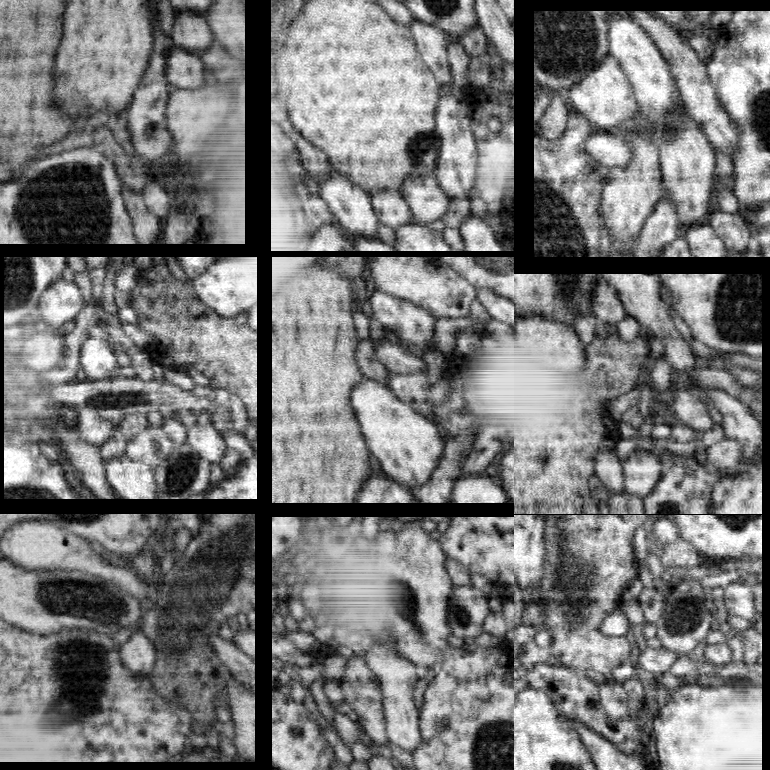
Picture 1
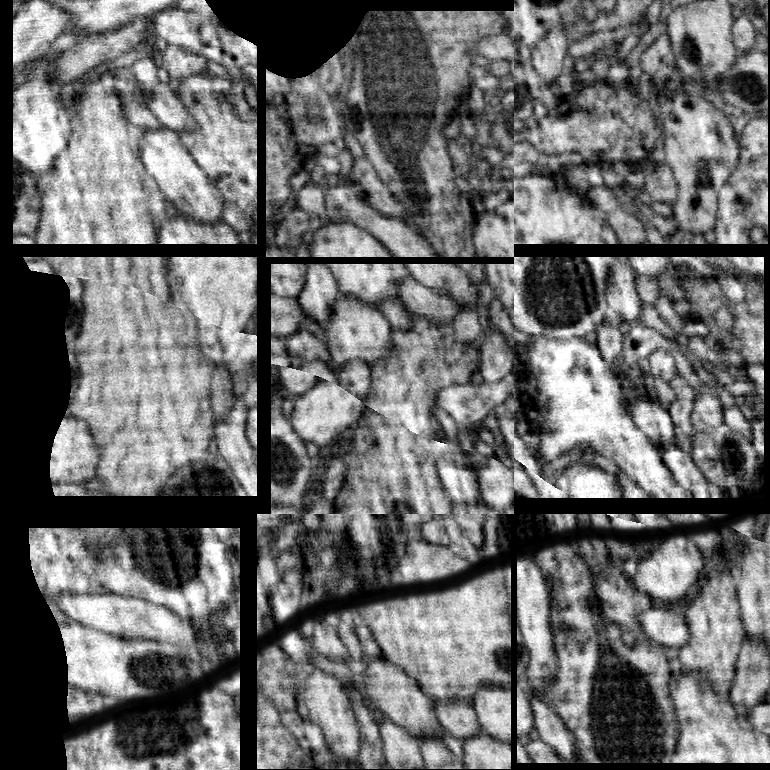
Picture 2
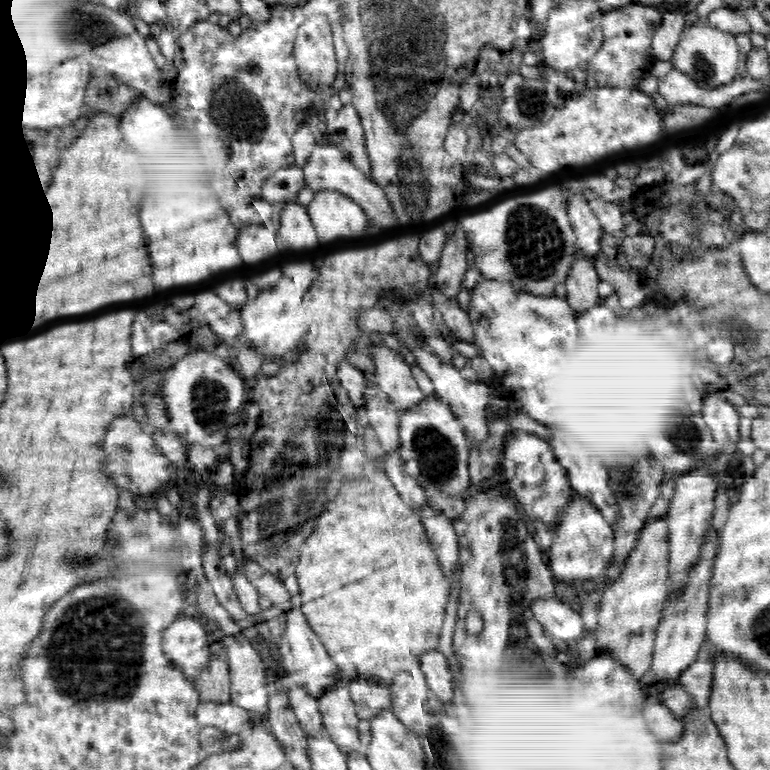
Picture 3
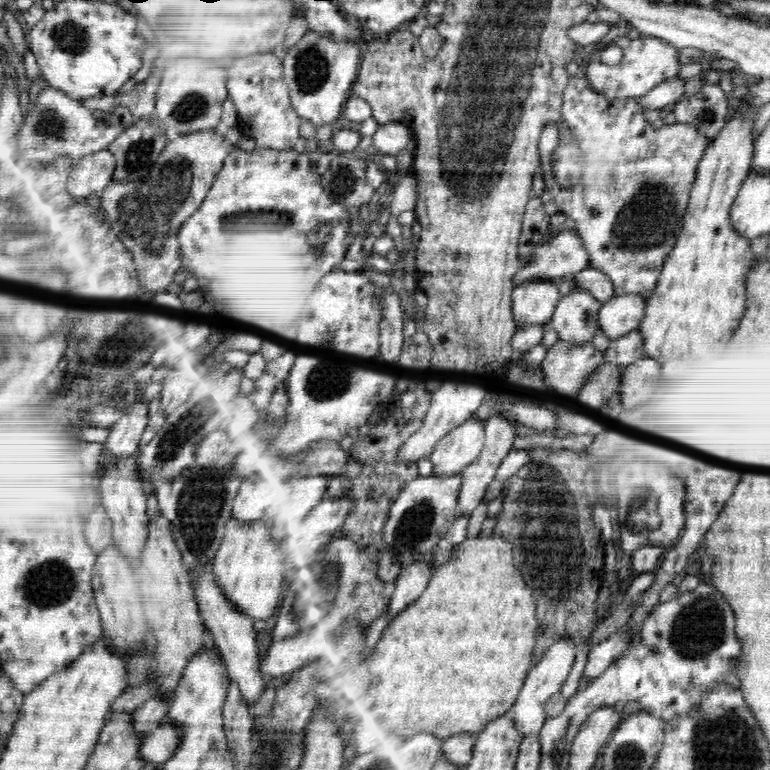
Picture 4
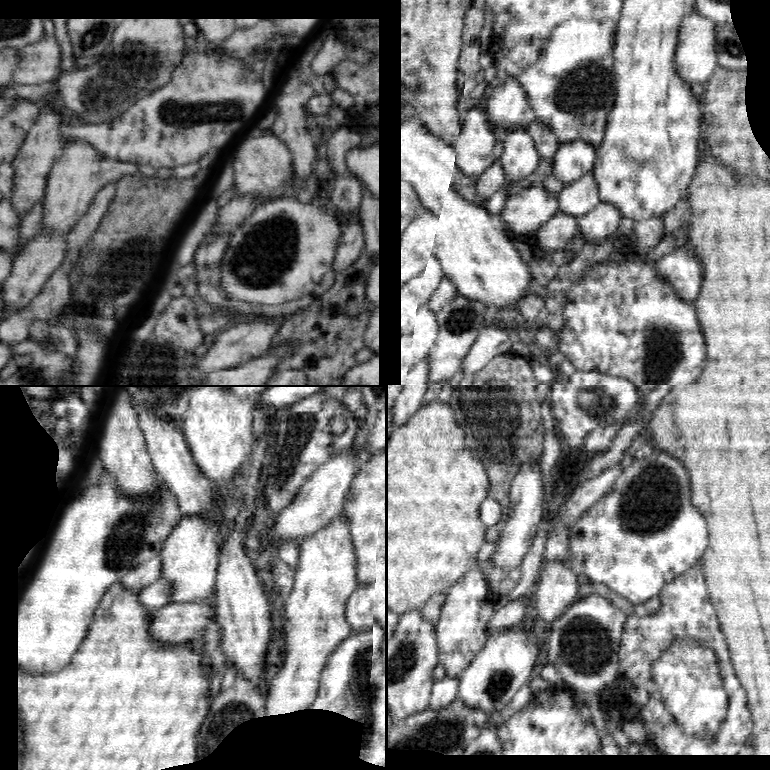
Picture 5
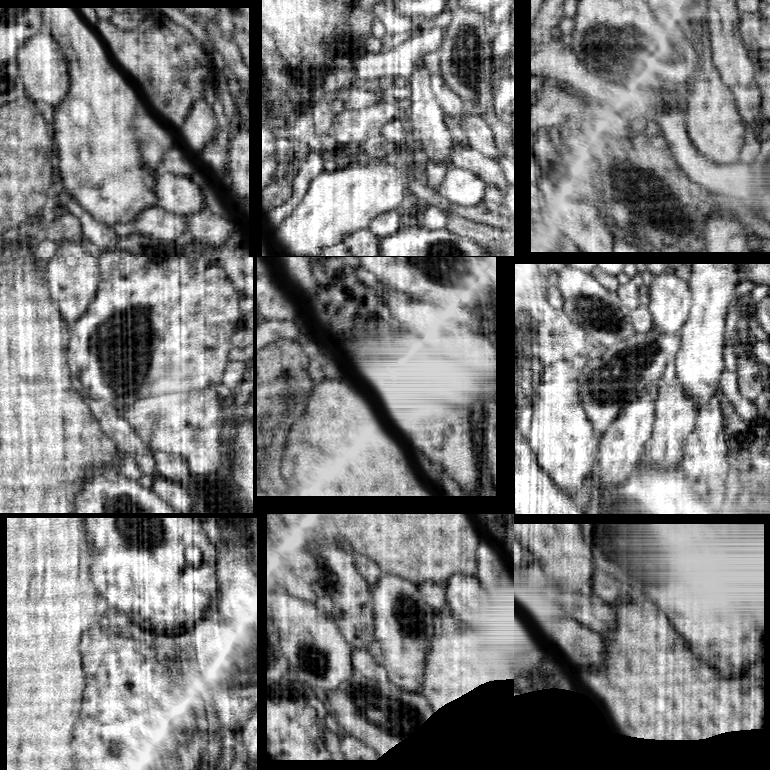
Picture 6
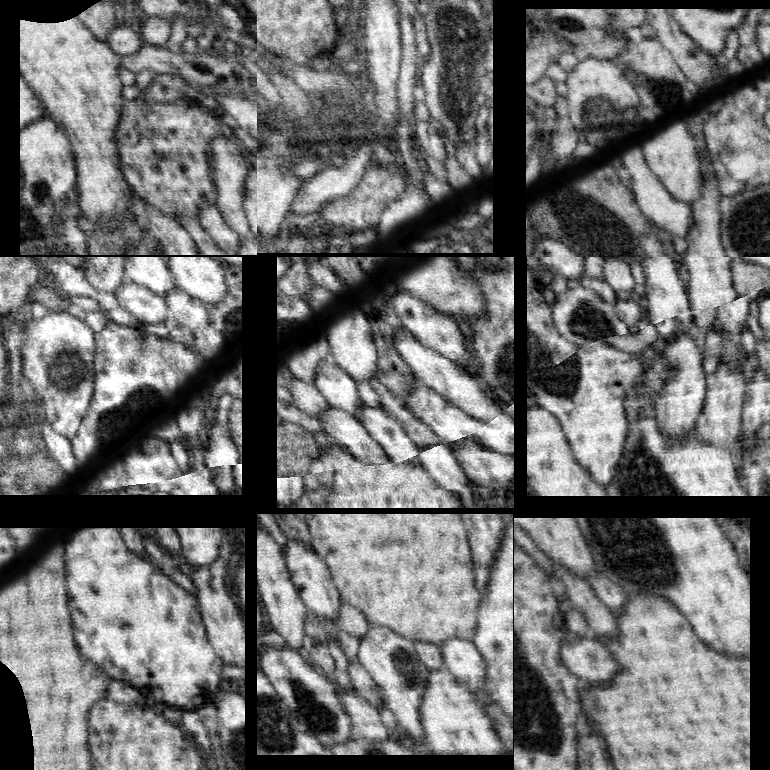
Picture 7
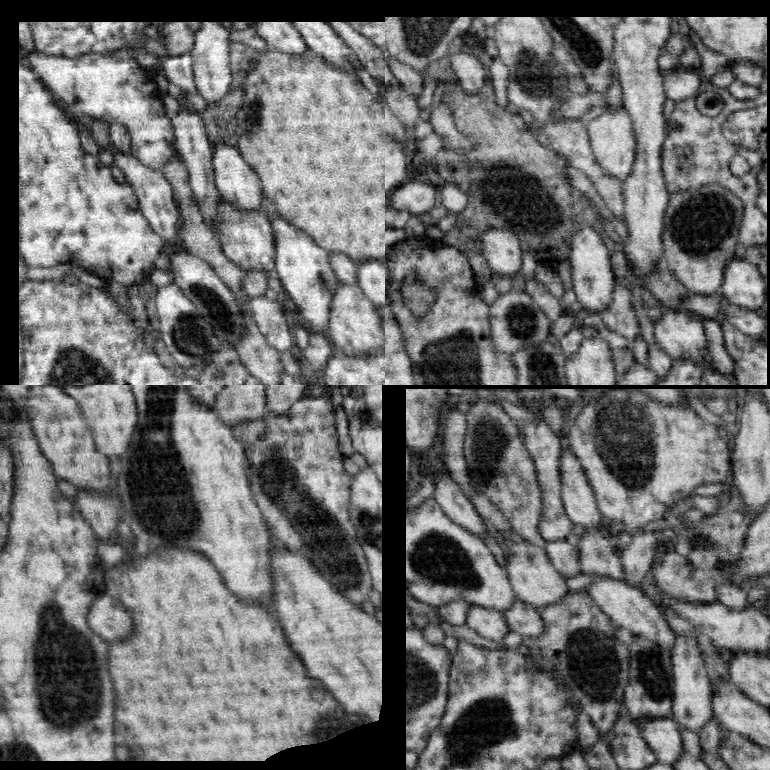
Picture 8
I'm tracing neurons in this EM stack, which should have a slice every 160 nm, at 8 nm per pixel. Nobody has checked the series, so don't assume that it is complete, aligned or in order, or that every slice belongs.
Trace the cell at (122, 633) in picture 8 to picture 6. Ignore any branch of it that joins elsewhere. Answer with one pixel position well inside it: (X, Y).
(581, 647)

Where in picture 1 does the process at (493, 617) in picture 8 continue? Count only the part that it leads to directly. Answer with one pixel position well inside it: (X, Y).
(185, 70)

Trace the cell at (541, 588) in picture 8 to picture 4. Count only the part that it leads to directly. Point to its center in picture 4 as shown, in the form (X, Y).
(567, 368)

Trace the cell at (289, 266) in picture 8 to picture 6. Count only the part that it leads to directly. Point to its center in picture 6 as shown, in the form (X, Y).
(404, 625)

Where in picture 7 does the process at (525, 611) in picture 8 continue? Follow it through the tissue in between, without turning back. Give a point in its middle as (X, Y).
(189, 312)

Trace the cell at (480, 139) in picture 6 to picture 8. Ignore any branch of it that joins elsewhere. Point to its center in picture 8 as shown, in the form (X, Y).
(397, 98)

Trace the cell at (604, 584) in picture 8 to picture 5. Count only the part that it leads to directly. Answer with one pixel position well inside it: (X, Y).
(419, 245)

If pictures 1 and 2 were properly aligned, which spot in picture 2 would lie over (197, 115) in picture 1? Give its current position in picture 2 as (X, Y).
(321, 425)

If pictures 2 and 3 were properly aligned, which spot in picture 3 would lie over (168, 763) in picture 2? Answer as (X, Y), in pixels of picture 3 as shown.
(104, 712)

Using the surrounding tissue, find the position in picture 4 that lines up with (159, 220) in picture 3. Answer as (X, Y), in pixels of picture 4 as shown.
(718, 308)

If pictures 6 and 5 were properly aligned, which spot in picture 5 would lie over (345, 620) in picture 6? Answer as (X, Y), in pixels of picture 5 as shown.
(476, 637)

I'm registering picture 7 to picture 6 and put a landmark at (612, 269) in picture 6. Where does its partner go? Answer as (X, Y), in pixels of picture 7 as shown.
(612, 287)

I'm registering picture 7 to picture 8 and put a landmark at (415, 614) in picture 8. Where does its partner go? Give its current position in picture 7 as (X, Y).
(58, 291)

